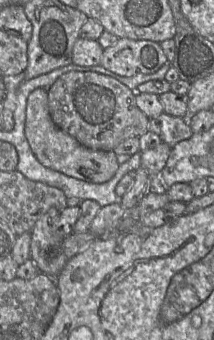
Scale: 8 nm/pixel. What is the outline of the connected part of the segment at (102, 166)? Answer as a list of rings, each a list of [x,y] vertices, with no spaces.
[[[42,88],[33,90],[27,98],[25,136],[32,152],[43,166],[65,175],[100,184],[109,181],[118,170],[119,161],[113,150],[90,150],[53,123],[49,113],[47,91]]]

